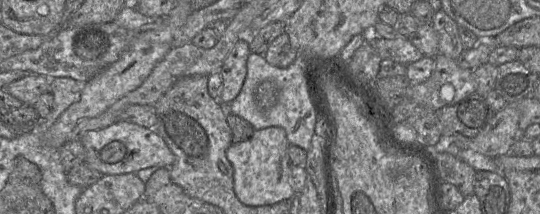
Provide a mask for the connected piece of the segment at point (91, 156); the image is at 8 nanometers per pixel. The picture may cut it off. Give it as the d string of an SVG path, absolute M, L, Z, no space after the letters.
M118 121L101 130L87 131L81 142L86 150L85 162L103 175L136 174L150 167L170 169L176 161L174 153L154 129L126 121Z

